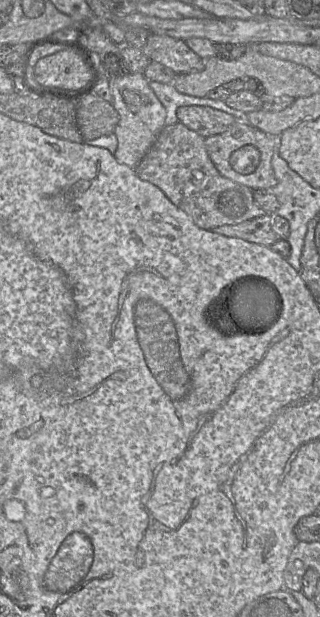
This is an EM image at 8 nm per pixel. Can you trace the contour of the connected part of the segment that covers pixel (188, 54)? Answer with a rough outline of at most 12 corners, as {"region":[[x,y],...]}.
{"region":[[150,34],[142,50],[176,74],[206,60],[181,39]]}

